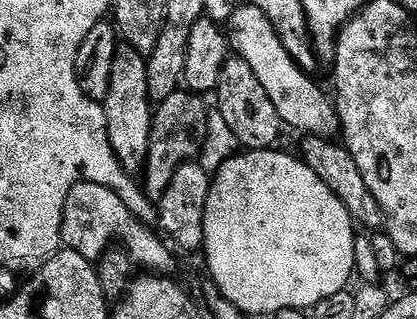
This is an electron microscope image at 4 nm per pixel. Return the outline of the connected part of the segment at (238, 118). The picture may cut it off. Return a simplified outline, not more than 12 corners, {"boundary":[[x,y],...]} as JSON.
{"boundary":[[227,59],[218,113],[243,149],[267,150],[284,128],[255,72]]}

